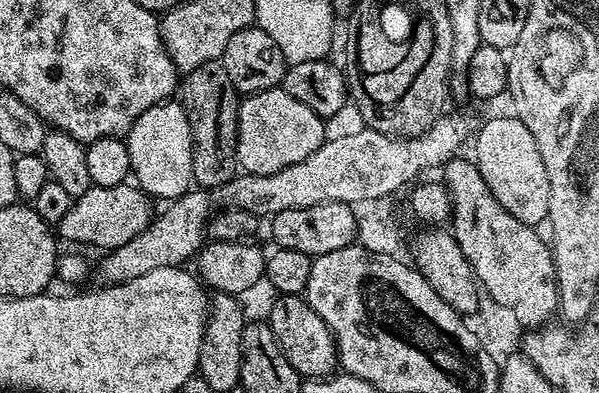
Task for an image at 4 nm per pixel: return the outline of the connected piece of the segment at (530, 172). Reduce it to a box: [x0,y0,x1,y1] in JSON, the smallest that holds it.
[478,116,549,227]

